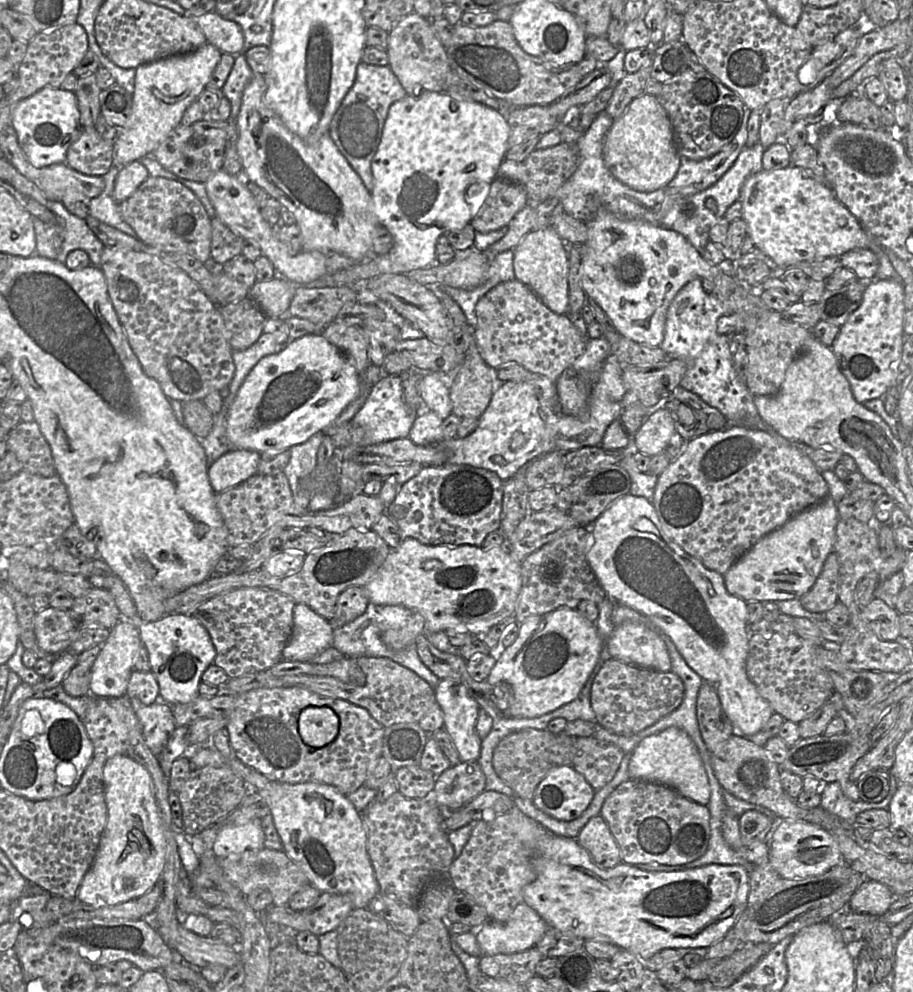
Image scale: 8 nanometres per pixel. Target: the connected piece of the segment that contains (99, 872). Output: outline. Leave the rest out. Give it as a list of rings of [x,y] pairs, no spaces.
[[[117,754],[105,761],[103,781],[107,821],[93,862],[76,894],[82,903],[95,906],[116,905],[146,894],[158,883],[166,856],[163,822],[147,769],[129,756]]]

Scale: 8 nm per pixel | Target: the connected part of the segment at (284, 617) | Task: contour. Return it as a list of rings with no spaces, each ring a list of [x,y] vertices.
[[[244,587],[215,596],[193,612],[207,629],[216,650],[215,665],[221,667],[230,679],[271,668],[282,660],[282,651],[289,641],[293,628],[295,602],[287,595],[269,588]]]

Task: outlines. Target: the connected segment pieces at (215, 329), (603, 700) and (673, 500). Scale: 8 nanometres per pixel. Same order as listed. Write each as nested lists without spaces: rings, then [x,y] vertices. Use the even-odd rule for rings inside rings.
[[[104,247],[101,266],[110,300],[144,373],[155,379],[168,399],[187,402],[203,400],[214,391],[225,391],[235,366],[223,317],[198,284],[182,269],[145,251]]]
[[[611,658],[603,664],[593,681],[591,706],[598,726],[631,736],[676,710],[683,701],[684,693],[682,680],[671,671],[642,669]]]
[[[730,425],[688,443],[683,454],[658,476],[653,505],[661,526],[675,543],[707,569],[724,575],[758,540],[827,496],[829,487],[822,472],[801,450],[778,443],[764,431]]]

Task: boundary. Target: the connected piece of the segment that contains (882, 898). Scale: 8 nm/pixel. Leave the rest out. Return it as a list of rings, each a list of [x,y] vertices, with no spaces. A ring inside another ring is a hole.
[[[865,879],[841,911],[884,916],[895,896],[884,884]]]

